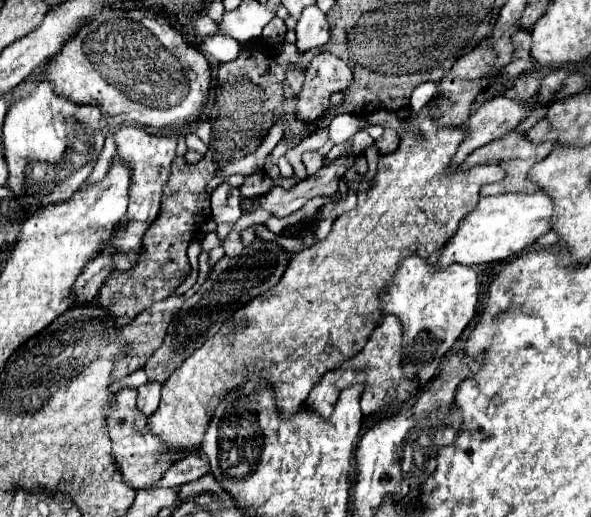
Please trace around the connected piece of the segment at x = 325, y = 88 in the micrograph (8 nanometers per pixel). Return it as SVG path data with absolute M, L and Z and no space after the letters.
M322 53L314 61L308 65L302 93L296 97L296 117L306 123L312 123L326 111L328 97L334 91L344 91L352 83L352 71L342 59Z

